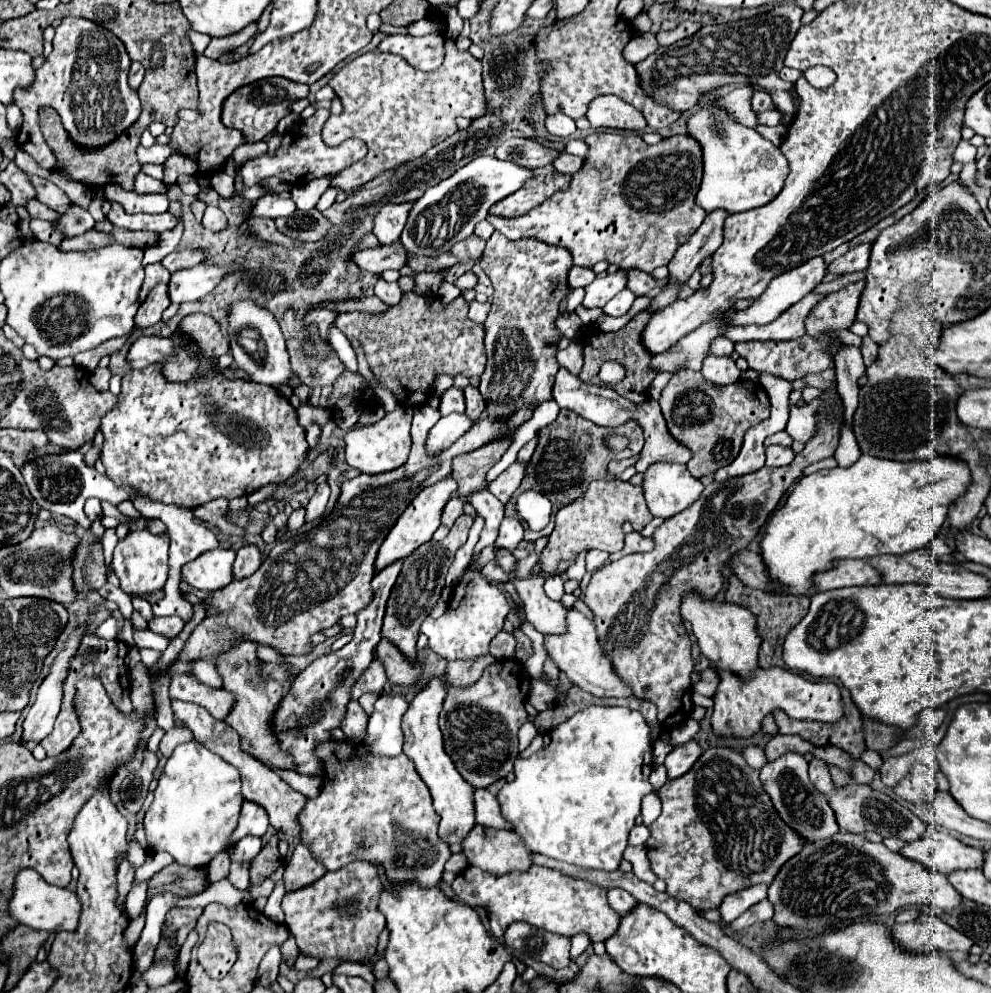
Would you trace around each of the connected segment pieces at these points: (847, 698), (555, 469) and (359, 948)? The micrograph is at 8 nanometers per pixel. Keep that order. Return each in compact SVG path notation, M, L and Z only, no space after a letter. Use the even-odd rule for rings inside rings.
M838 682L838 686L844 701L845 713L841 720L837 720L833 724L801 722L801 720L789 718L781 710L777 710L773 714L773 718L775 718L781 734L797 734L797 736L805 738L807 742L813 742L815 746L833 744L833 746L839 746L845 752L849 752L853 758L859 758L859 754L865 750L863 730L861 730L861 712L855 708L849 691L840 682Z
M563 408L553 424L545 426L545 430L539 430L539 444L535 448L535 454L531 456L531 462L527 464L525 478L517 488L517 492L537 490L545 494L551 500L553 514L555 514L561 506L573 502L587 490L589 482L593 482L591 476L593 472L597 472L595 480L605 480L605 472L607 472L605 464L609 464L609 460L637 456L641 448L643 448L643 430L635 422L627 422L625 426L617 426L617 428L605 428L589 420L581 420L579 414L573 414L571 410ZM609 436L627 436L629 446L621 452L609 450L609 446L605 446L605 438Z
M351 862L345 868L327 872L317 882L283 896L285 926L295 936L299 952L319 962L339 958L343 962L365 962L377 952L385 916L377 910L377 894L383 882L371 862Z

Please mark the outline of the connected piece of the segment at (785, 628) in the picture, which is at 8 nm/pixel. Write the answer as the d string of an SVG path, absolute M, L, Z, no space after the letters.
M729 576L729 588L725 594L727 602L735 602L745 606L747 610L751 610L757 618L757 632L763 638L763 644L759 648L759 666L761 668L769 668L769 666L783 666L783 642L789 634L789 630L793 630L793 626L797 626L801 622L801 618L807 614L809 610L809 598L801 596L801 598L793 598L793 596L779 596L779 594L767 594L763 590L755 590L749 588L745 584L739 582L737 576Z

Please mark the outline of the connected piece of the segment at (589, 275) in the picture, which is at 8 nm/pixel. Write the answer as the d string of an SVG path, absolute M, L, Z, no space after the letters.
M571 266L569 270L569 286L571 288L585 288L587 284L591 284L595 280L595 274L593 270L587 270L587 268L579 268L579 266Z

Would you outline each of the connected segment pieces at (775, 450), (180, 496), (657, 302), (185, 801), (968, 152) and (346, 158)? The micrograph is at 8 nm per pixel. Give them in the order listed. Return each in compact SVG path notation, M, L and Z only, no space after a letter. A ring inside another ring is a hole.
M769 446L767 448L767 466L771 466L771 468L791 464L793 458L795 458L795 452L791 448L785 448L785 446Z
M157 364L147 366L145 370L131 370L129 374L123 376L121 382L121 394L117 400L117 406L113 410L109 410L109 414L105 414L105 418L101 418L101 426L103 426L103 448L101 448L101 462L107 470L107 476L117 484L129 484L137 494L141 496L149 496L155 502L163 502L163 504L177 504L177 506L185 506L185 508L197 508L203 506L211 500L217 498L237 498L237 496L249 496L251 492L255 492L257 488L265 486L267 482L287 482L289 476L295 474L295 470L299 468L299 464L305 460L307 456L307 442L305 442L305 430L299 426L297 422L297 412L295 408L289 404L287 398L281 398L281 394L277 394L275 388L265 386L265 384L255 384L249 380L229 380L229 378L221 378L221 374L207 374L205 378L193 378L193 382L169 382L163 374L157 374L157 370L161 372L161 368ZM229 386L235 388L235 394L229 396Z
M667 284L665 286L665 290L653 300L653 304L651 304L651 308L649 310L653 310L653 312L657 312L657 310L661 310L661 308L665 308L665 306L669 306L671 302L675 302L677 300L677 286L675 284Z
M195 740L181 744L165 764L153 804L143 820L147 848L169 852L177 864L205 866L225 848L227 836L237 826L241 802L243 794L237 768Z
M959 142L955 152L953 152L953 162L959 162L959 164L969 164L969 162L975 162L975 148L969 144L969 142Z
M317 110L311 118L301 120L289 134L283 136L279 150L269 156L263 154L259 158L249 160L243 168L241 168L241 176L243 176L243 184L245 186L255 186L259 184L261 178L265 176L275 176L275 174L293 174L297 180L311 180L311 178L321 178L321 176L329 176L329 174L337 174L341 170L345 170L347 166L351 166L353 162L361 160L367 154L367 146L365 142L357 140L357 138L349 138L345 140L341 146L325 146L323 138L321 138L321 130L323 124L329 118L329 110Z

